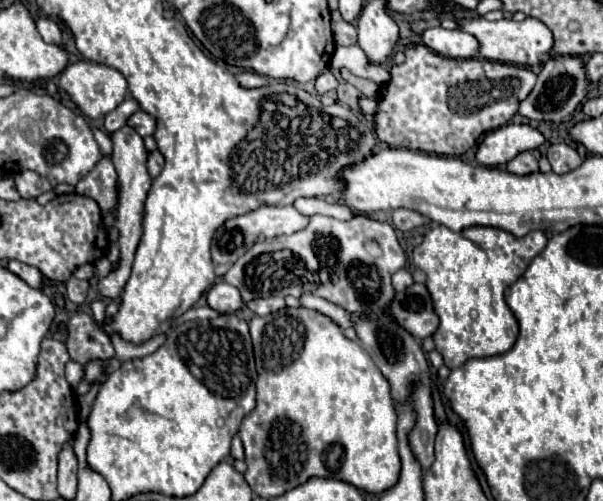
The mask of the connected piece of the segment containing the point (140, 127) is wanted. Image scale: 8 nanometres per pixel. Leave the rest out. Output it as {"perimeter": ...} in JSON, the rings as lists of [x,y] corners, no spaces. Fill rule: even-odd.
{"perimeter":[[[135,111],[135,115],[131,115],[131,119],[127,119],[127,125],[129,125],[131,129],[135,129],[141,137],[153,135],[153,131],[155,131],[155,121],[153,121],[153,117],[147,115],[147,113],[143,113],[143,111]]]}

